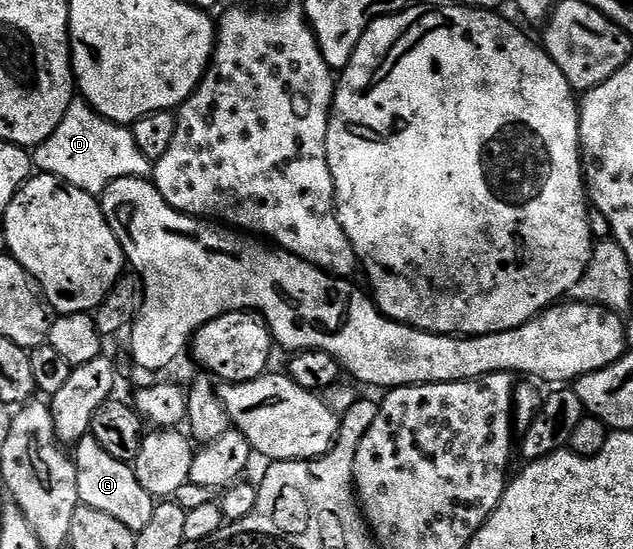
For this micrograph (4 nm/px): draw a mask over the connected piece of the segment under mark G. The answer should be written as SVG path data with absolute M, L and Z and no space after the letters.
M89 433L74 444L73 458L77 469L77 493L82 506L101 509L101 513L109 513L109 517L121 521L121 525L136 533L149 525L157 499L143 488L141 481L137 481L132 464L109 457L109 453L105 453Z

